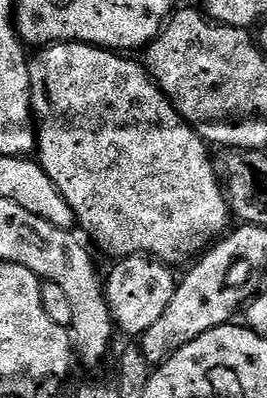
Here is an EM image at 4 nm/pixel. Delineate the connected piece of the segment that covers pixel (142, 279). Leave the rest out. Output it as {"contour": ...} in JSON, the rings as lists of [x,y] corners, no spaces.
{"contour":[[[126,255],[118,258],[104,280],[105,300],[109,303],[109,312],[113,315],[116,330],[125,335],[140,337],[159,316],[166,311],[167,304],[175,293],[178,280],[166,264],[148,255]]]}

